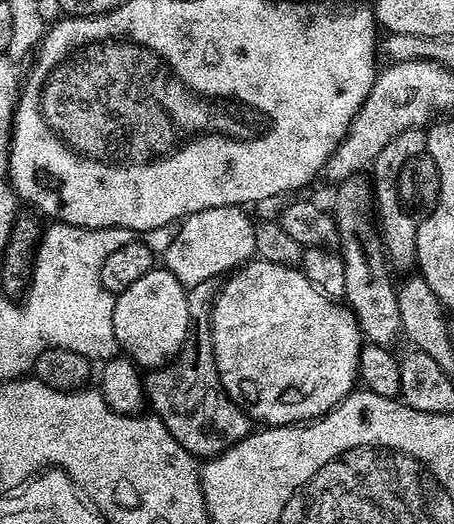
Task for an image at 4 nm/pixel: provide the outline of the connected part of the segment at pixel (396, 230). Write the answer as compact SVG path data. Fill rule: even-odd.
M414 127L407 131L399 131L375 155L371 166L373 172L373 181L371 177L371 197L375 202L375 219L379 224L379 237L383 244L384 252L388 260L394 266L401 269L412 270L417 263L417 226L418 222L413 221L413 217L407 210L401 209L401 197L397 194L397 176L406 172L409 162L425 153L425 129ZM378 215L378 217L377 217Z

